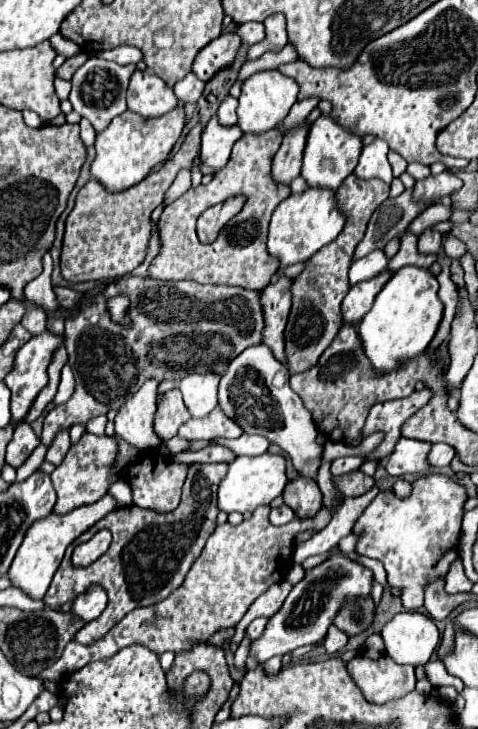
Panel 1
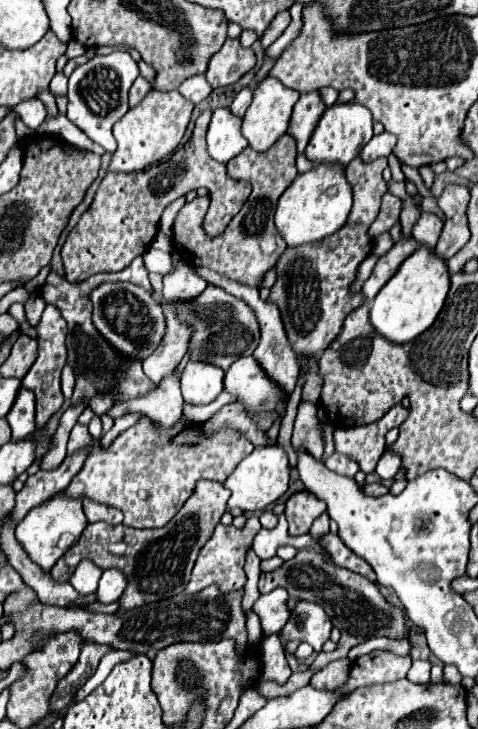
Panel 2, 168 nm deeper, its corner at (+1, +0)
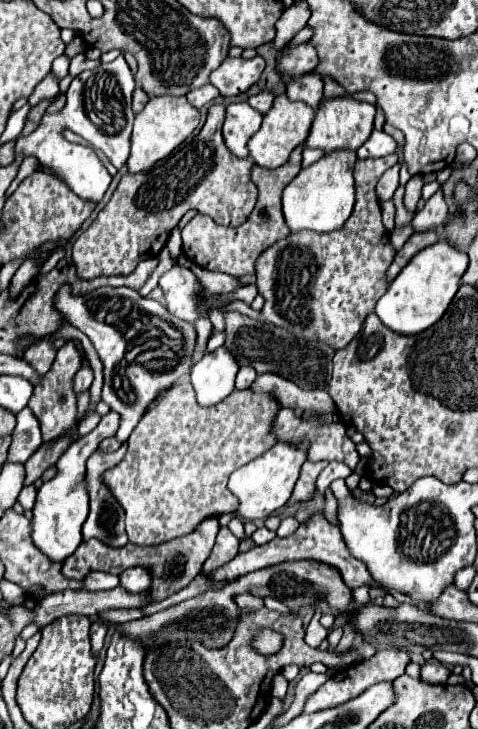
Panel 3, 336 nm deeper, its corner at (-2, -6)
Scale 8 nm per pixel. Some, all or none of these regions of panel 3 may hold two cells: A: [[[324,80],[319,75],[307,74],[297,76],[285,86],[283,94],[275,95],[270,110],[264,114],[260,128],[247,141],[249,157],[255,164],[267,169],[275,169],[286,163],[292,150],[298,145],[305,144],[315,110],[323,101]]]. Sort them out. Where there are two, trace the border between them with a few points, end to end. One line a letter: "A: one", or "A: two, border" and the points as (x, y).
A: two, border (283, 93), (294, 101), (305, 102), (314, 110)

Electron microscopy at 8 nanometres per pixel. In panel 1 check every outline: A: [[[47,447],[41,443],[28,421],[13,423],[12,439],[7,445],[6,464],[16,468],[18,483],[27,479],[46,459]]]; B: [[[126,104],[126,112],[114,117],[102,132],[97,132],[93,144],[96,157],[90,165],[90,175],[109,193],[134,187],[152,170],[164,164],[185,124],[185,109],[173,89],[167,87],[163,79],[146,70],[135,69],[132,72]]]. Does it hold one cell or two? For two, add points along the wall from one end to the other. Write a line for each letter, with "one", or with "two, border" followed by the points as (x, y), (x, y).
A: two, border (41, 443), (29, 456), (16, 468)
B: two, border (179, 104), (164, 114), (149, 118), (127, 110)

